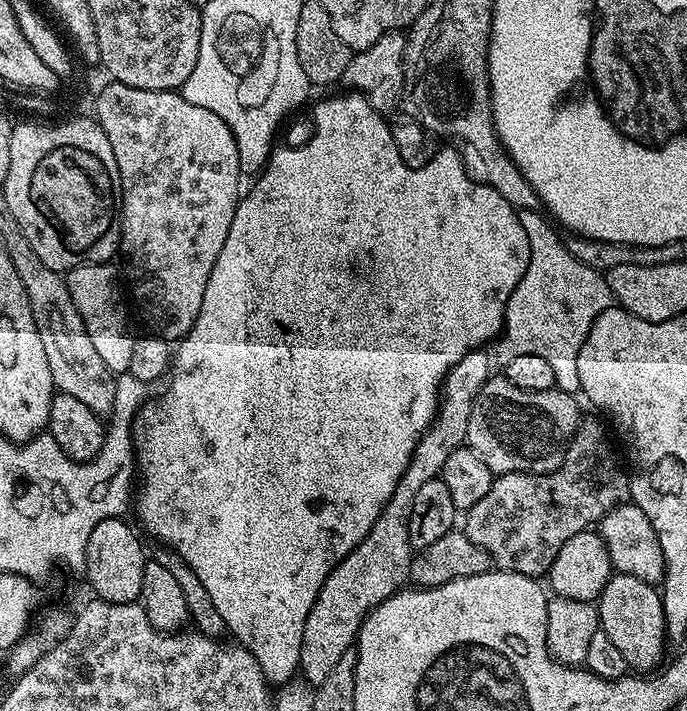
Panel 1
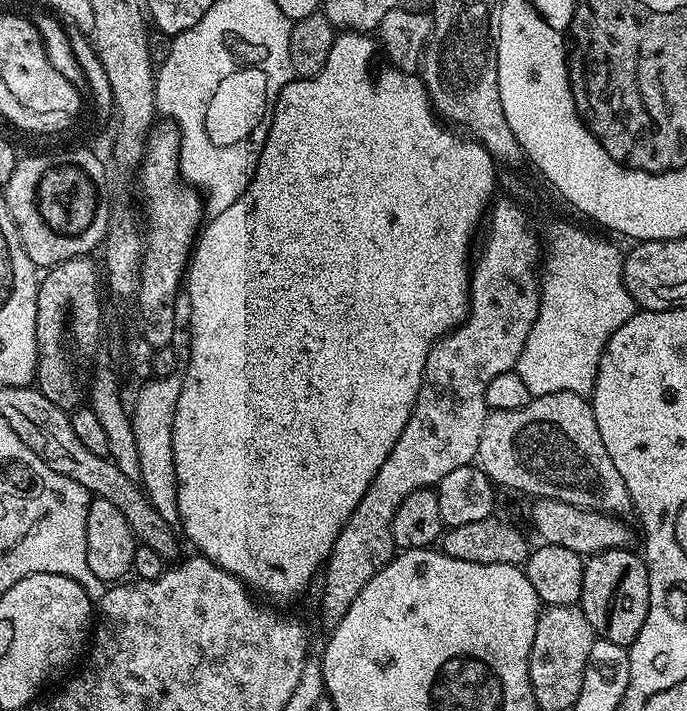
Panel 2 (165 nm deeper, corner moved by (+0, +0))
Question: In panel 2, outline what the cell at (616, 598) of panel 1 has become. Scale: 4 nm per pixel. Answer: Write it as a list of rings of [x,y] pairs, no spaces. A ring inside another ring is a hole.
[[[611,548],[587,557],[579,608],[603,639],[625,646],[632,644],[638,630],[642,630],[642,622],[646,622],[646,610],[650,610],[650,582],[643,555],[632,548]]]

